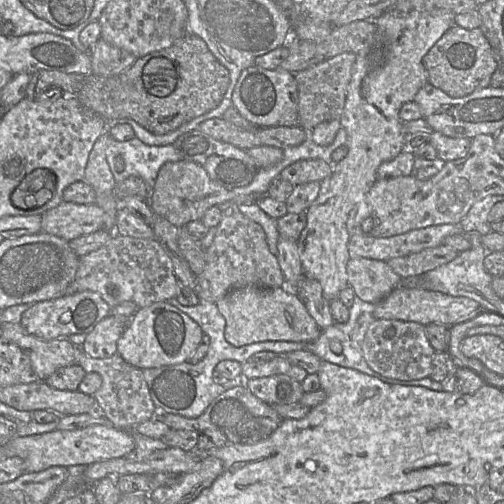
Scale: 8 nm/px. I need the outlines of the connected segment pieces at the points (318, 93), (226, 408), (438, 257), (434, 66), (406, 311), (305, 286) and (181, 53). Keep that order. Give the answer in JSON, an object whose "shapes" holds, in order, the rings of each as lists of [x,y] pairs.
{"shapes":[[[[347,52],[295,73],[299,98],[298,126],[312,131],[322,122],[340,119],[355,61],[356,54]]],[[[245,382],[224,391],[196,418],[160,412],[157,412],[155,416],[160,418],[171,429],[191,430],[199,433],[205,430],[215,430],[223,434],[227,438],[228,443],[234,444],[255,444],[261,442],[269,437],[283,420],[273,406],[252,394]]],[[[442,244],[408,256],[392,258],[386,263],[402,279],[414,278],[451,262],[457,255],[456,250]]],[[[453,25],[435,43],[423,57],[423,65],[428,74],[428,82],[453,98],[461,98],[490,85],[490,80],[497,68],[492,48],[480,28],[465,29]]],[[[399,286],[375,305],[373,316],[376,320],[388,319],[415,322],[424,327],[429,324],[442,324],[445,326],[453,322],[471,320],[479,308],[481,306],[476,301],[466,297],[454,297],[440,292]]],[[[303,274],[297,282],[295,294],[321,329],[335,323],[330,311],[330,301],[324,296],[322,286],[318,281]]],[[[187,34],[172,46],[139,57],[131,67],[114,76],[84,75],[76,98],[106,120],[130,118],[156,135],[169,133],[184,123],[217,108],[229,85],[229,70],[214,56],[206,42]]]]}

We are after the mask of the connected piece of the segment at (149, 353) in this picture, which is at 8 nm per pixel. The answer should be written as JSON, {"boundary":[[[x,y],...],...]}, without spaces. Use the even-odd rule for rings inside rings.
{"boundary":[[[167,301],[139,308],[117,341],[117,353],[129,364],[140,368],[157,368],[187,361],[202,341],[199,324]]]}

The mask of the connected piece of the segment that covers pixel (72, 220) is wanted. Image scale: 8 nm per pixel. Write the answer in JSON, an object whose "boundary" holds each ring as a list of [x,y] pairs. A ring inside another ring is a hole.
{"boundary":[[[62,202],[42,214],[41,231],[70,241],[104,228],[104,211],[96,204]]]}

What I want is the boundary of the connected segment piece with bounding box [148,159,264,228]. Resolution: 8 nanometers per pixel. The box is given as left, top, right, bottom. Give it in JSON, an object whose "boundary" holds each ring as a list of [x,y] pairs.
{"boundary":[[[185,159],[163,164],[158,172],[155,184],[151,189],[148,204],[156,215],[159,215],[178,228],[188,222],[201,220],[205,212],[215,205],[233,201],[237,205],[257,203],[264,195],[236,195],[217,182],[213,181],[207,171],[199,164]]]}

